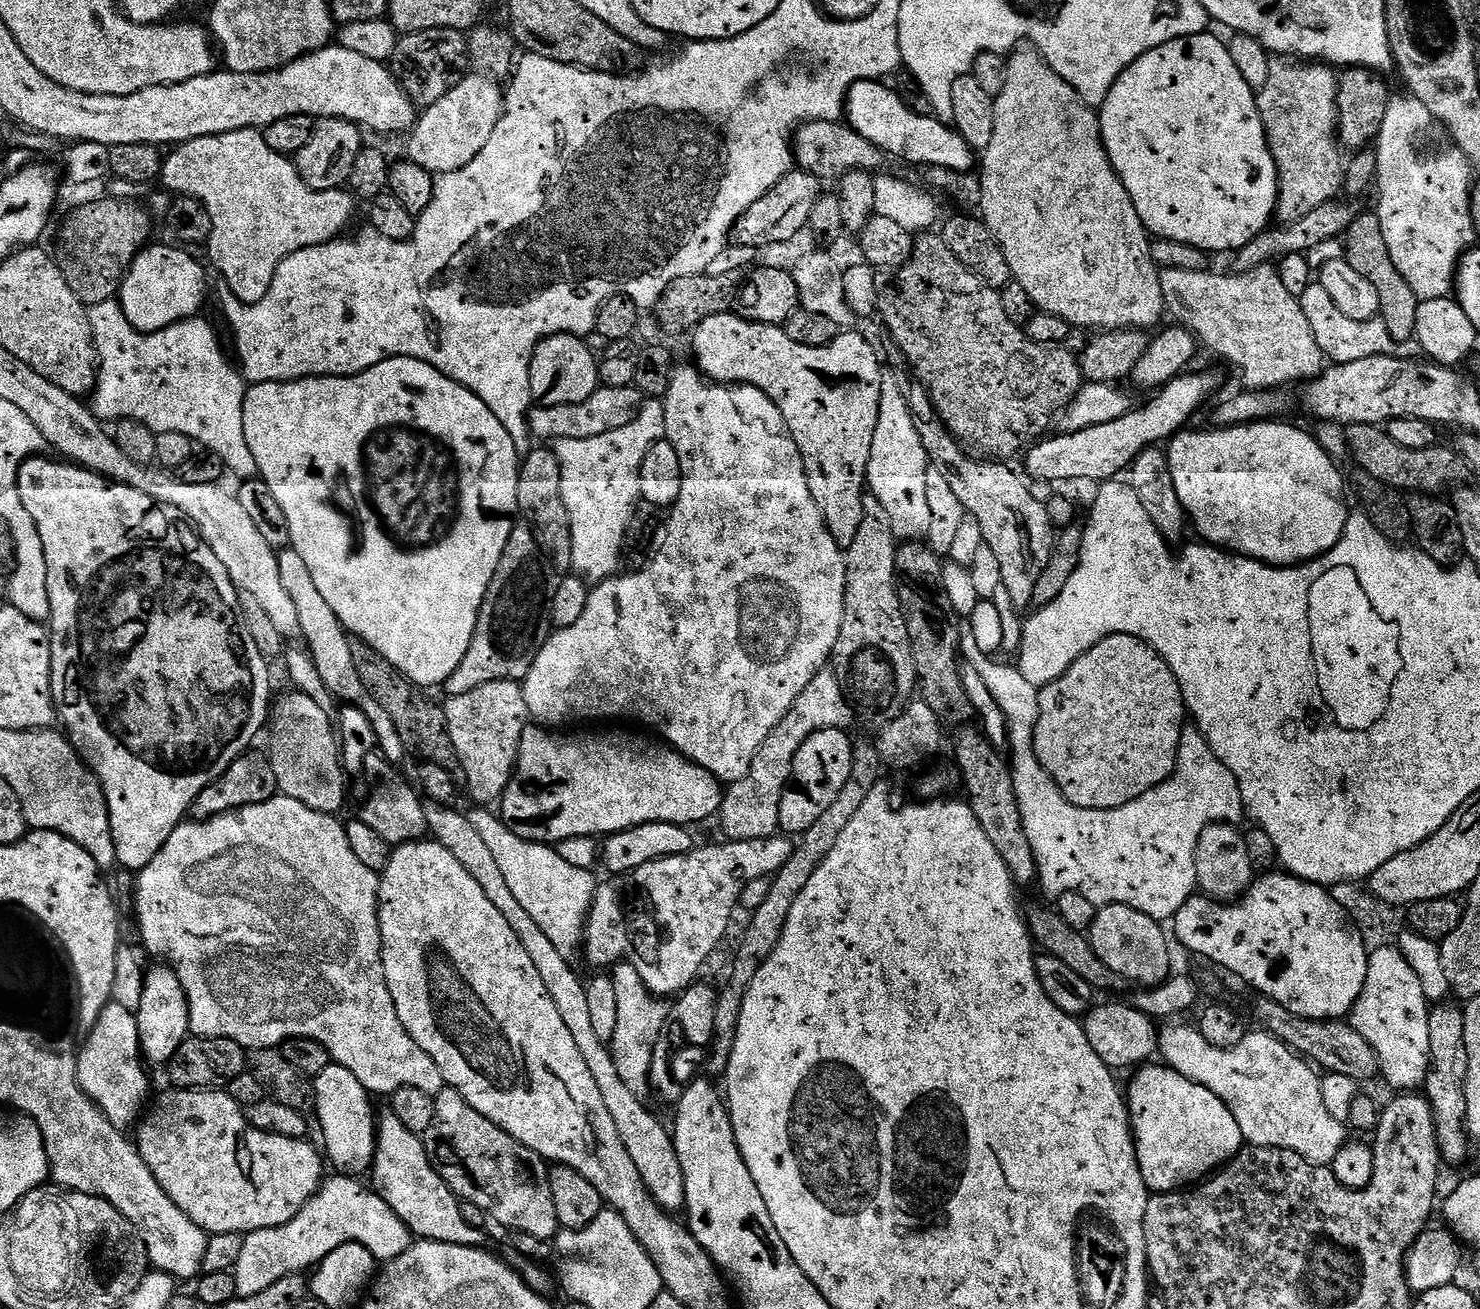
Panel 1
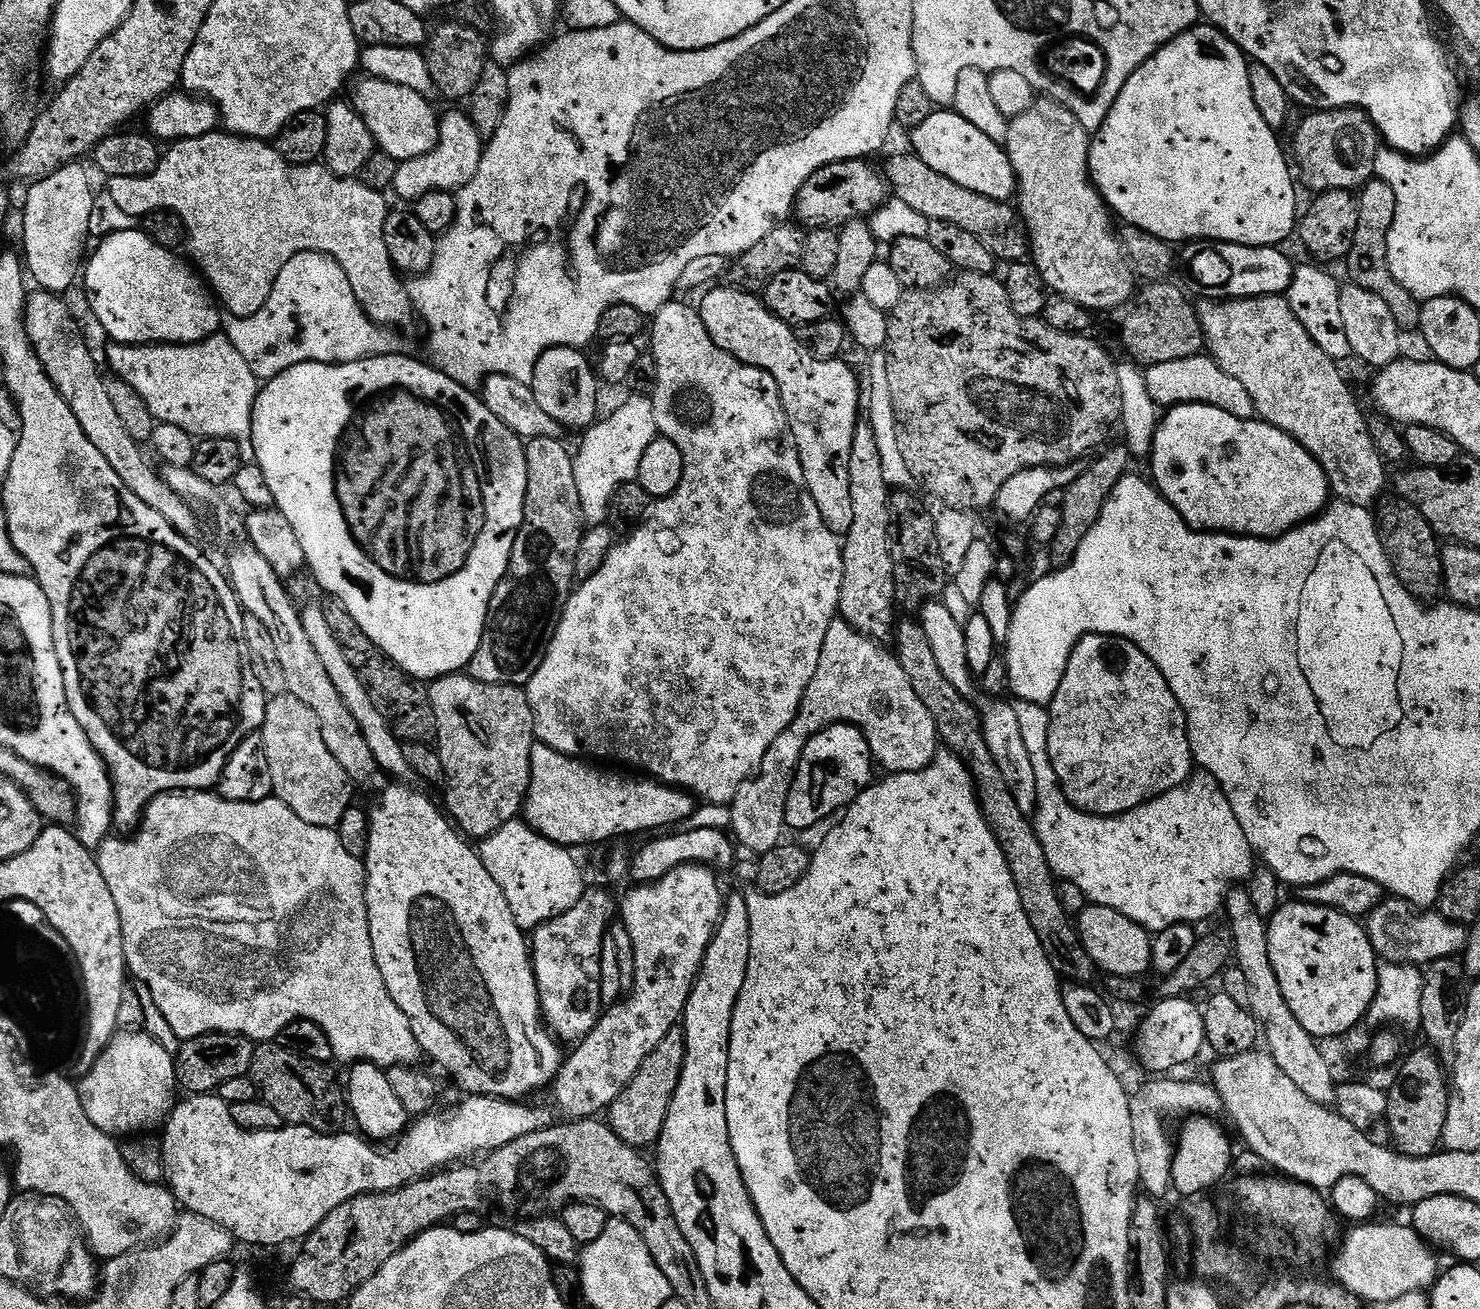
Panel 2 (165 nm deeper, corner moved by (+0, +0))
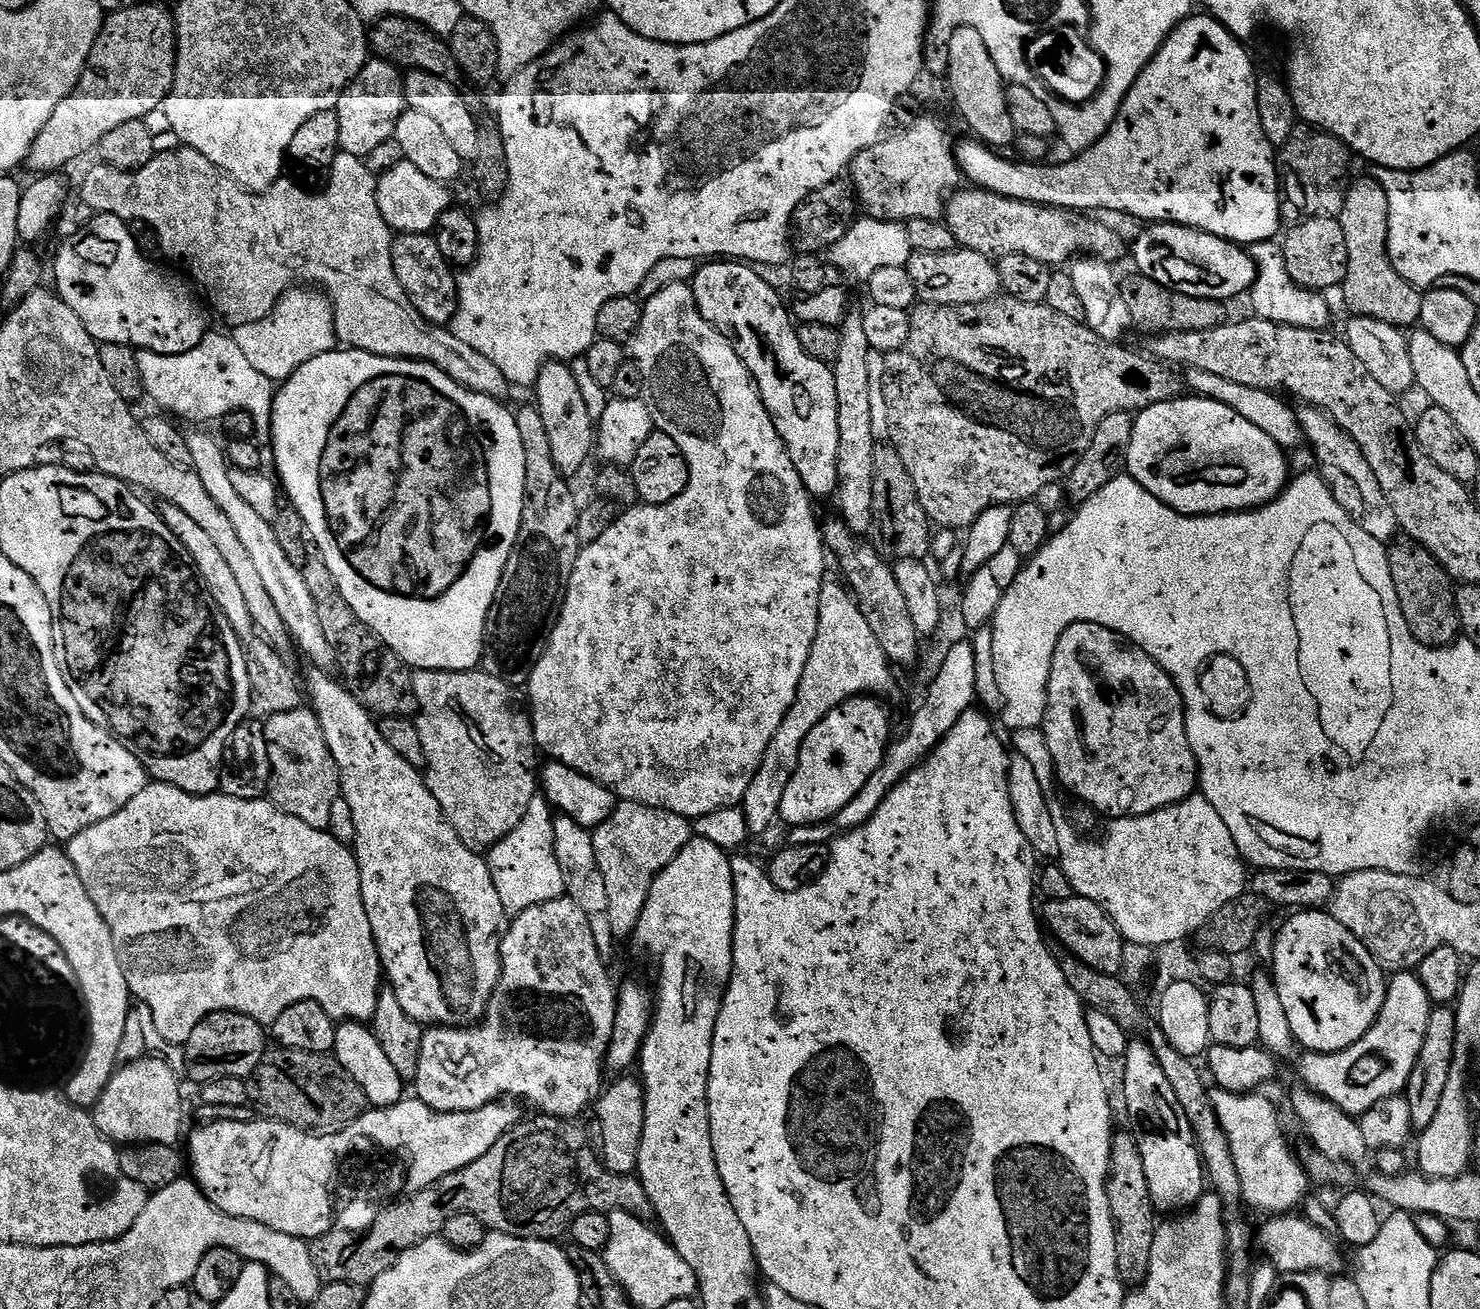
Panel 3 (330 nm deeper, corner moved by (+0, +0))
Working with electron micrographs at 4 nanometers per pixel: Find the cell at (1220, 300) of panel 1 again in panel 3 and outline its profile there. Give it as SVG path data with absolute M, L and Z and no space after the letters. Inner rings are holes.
M1304 406L1298 415L1307 447L1312 447L1316 455L1318 475L1326 481L1342 510L1346 510L1346 514L1350 514L1350 518L1370 534L1370 538L1391 541L1398 532L1394 506L1390 506L1386 494L1382 494L1382 486L1378 486L1378 478L1374 478L1374 470L1370 470L1370 462L1366 462L1366 454L1362 454L1358 442L1354 442L1354 438L1342 431L1320 408Z

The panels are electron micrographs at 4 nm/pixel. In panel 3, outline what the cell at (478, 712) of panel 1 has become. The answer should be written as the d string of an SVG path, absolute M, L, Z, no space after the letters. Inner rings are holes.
M426 668L413 675L412 689L416 695L414 719L422 737L430 794L434 794L448 825L464 845L475 852L487 853L516 829L522 814L526 814L526 806L530 806L530 798L538 794L538 749L531 715L523 703L516 701L517 689L513 685L483 670L439 672Z

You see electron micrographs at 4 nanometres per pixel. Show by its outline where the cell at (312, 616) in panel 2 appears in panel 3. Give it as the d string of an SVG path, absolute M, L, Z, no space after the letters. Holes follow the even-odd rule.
M191 432L186 435L186 446L190 446L191 467L202 478L210 498L218 502L226 518L230 518L234 531L238 534L242 546L250 554L254 567L262 577L262 583L266 586L274 606L278 606L278 614L282 614L282 622L286 622L286 630L292 636L292 643L300 648L312 659L311 663L317 668L331 669L336 662L336 649L326 642L326 634L322 634L322 625L318 622L318 606L314 602L313 585L308 585L306 577L300 573L300 568L288 557L282 541L276 537L273 521L262 518L248 503L234 490L230 483L230 467L225 449L208 432Z

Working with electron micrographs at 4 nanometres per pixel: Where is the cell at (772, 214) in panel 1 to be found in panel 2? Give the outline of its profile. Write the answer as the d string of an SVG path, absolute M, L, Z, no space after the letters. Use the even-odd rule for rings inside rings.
M864 158L840 160L810 174L796 198L794 216L807 226L843 226L852 220L871 217L889 196L888 181L879 167L875 168L872 162Z

